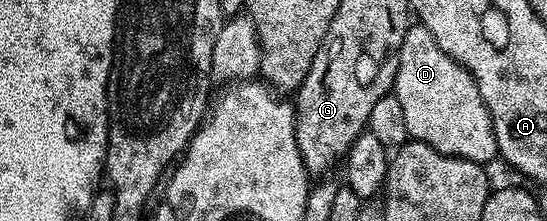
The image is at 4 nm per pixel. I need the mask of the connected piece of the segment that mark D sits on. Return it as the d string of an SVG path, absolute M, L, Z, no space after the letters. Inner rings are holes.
M420 23L411 24L398 56L398 70L392 90L404 110L410 137L431 145L449 157L487 163L499 156L494 123L474 76L454 61L432 39L432 31Z

